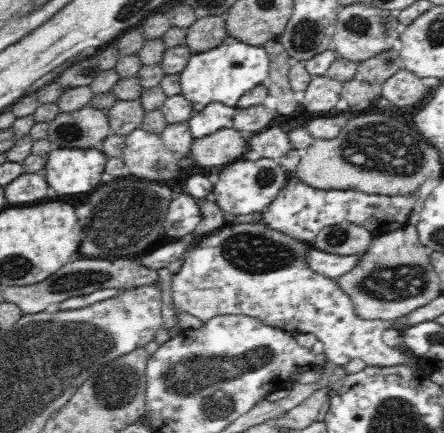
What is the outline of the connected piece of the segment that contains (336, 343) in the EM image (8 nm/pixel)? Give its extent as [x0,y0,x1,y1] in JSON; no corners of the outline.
[171,224,415,367]

